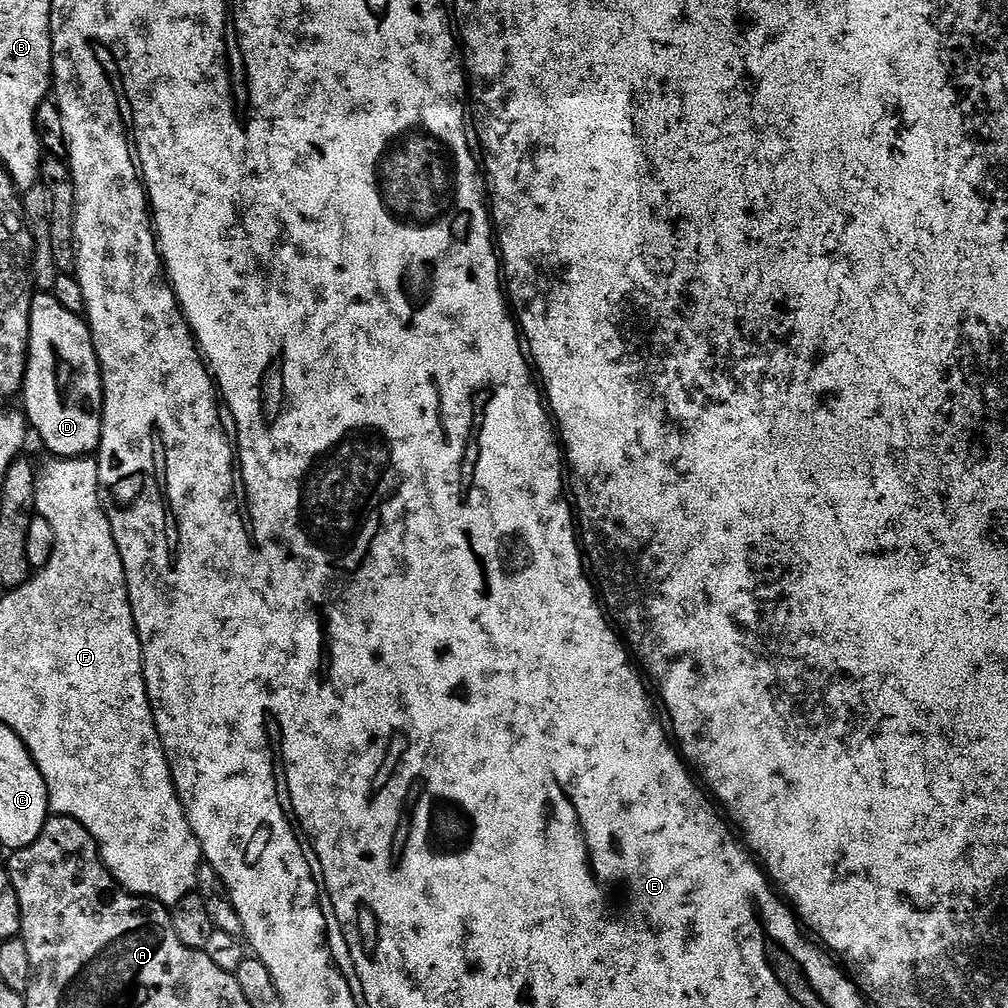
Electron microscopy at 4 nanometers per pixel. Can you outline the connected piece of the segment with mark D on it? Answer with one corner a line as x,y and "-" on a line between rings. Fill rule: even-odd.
36,294
32,298
32,313
30,314
30,338
28,339
28,369
24,379
24,390
22,393
23,411
27,415
29,425
40,435
40,440
52,451
51,455
56,458
84,458
95,453
100,446
100,435
102,434
102,418
104,417
104,380
100,376
100,363
96,357
96,347
92,344
92,333
88,331
87,323
80,320
68,308
63,308
56,301
57,297
52,294

